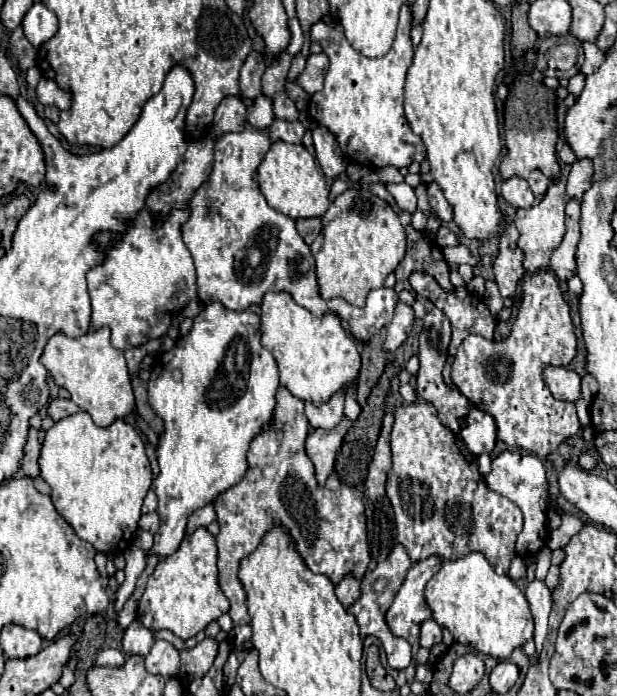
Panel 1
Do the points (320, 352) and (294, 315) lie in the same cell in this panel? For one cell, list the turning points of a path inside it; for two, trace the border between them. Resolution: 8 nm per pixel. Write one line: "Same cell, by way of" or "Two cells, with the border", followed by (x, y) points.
Same cell, by way of (306, 334)

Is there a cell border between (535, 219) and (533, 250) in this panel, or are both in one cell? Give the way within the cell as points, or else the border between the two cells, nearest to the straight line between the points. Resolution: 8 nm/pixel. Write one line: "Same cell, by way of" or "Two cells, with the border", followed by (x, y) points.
Same cell, by way of (532, 235)

